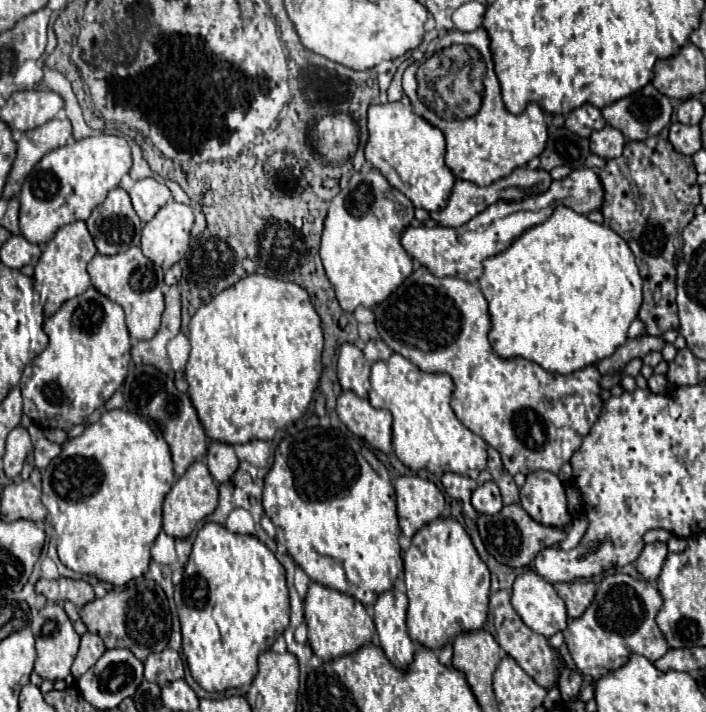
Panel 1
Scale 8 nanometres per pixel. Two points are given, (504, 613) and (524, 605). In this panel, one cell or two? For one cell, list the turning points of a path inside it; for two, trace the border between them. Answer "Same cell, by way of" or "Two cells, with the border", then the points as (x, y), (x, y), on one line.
Two cells, with the border (511, 591), (512, 606), (522, 619), (522, 622), (530, 630), (536, 632), (536, 634), (541, 634), (548, 639)

